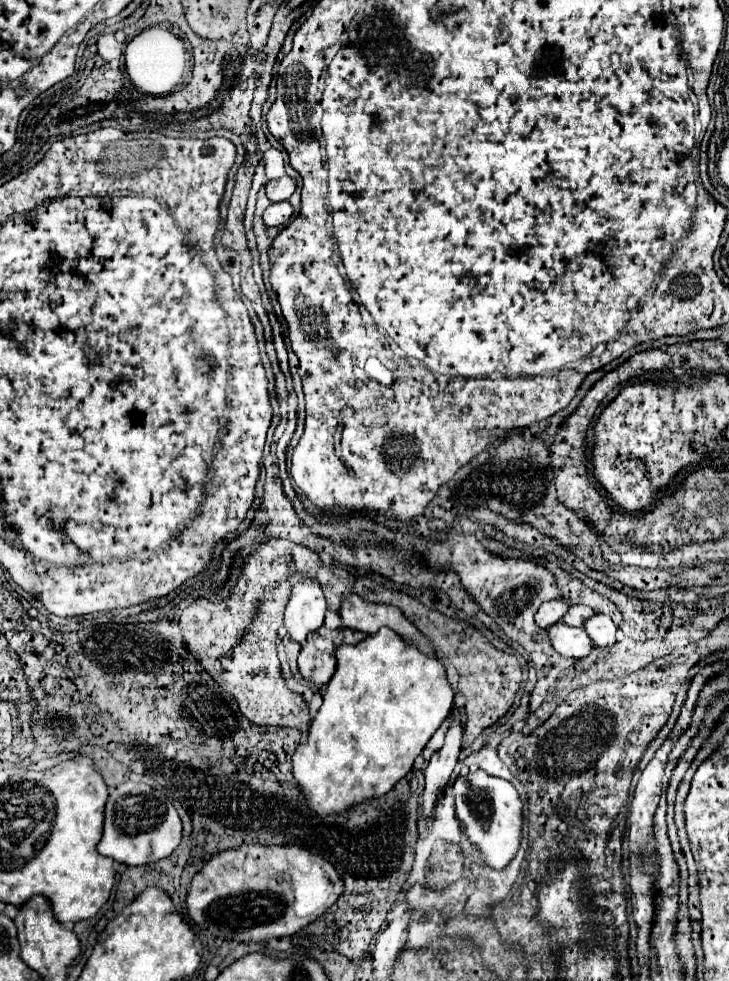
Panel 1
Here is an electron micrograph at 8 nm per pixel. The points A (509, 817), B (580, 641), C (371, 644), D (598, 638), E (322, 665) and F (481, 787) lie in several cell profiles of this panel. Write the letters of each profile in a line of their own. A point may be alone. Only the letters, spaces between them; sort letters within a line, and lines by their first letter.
A F
B
C
D
E

